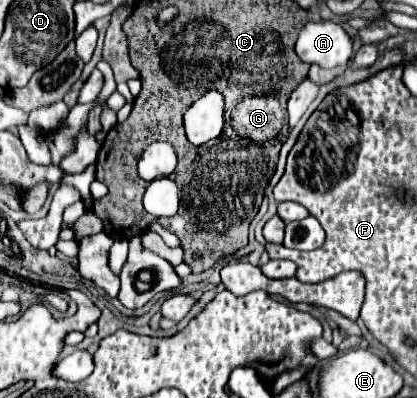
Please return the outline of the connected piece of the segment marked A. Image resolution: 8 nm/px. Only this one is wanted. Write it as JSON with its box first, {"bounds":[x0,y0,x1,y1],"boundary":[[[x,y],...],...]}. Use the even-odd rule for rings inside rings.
{"bounds":[296,22,352,68],"boundary":[[[312,22],[300,30],[296,54],[306,64],[320,68],[336,68],[348,64],[352,50],[350,36],[334,22]]]}

